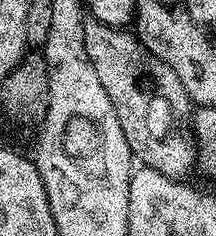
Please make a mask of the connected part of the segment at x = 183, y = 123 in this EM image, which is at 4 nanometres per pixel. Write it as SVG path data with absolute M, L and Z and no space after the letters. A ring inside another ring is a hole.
M88 16L84 20L85 51L89 54L89 63L97 70L97 79L101 79L101 87L105 87L105 95L113 103L113 111L117 111L117 123L121 123L121 131L125 131L125 143L129 143L132 158L140 166L161 171L161 175L176 179L186 178L190 169L197 165L195 138L189 128L193 116L191 96L181 87L181 79L169 63L158 61L149 53L139 38L130 32L114 25L106 25L98 19ZM151 77L152 89L147 89L147 80Z

